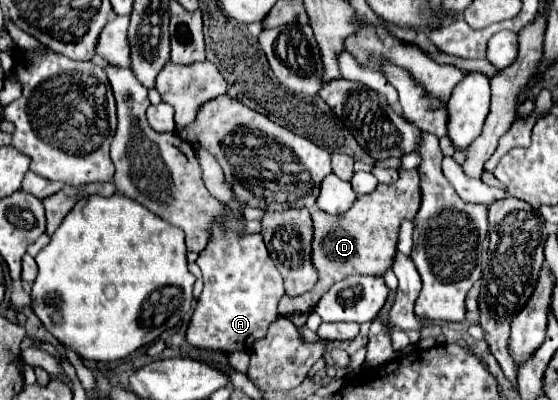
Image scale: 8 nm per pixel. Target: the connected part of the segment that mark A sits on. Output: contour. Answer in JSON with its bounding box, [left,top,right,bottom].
[186,200,284,354]

